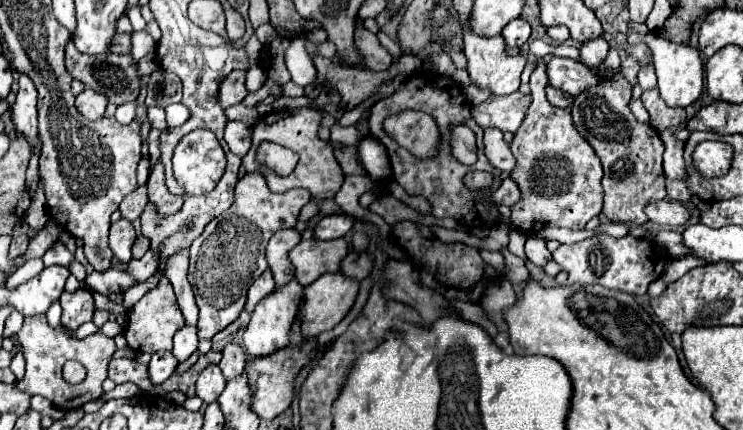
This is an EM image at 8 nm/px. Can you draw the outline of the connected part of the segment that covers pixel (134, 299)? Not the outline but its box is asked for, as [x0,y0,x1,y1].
[123,276,158,312]

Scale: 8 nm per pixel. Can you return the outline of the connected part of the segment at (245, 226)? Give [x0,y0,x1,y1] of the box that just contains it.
[189,172,311,340]

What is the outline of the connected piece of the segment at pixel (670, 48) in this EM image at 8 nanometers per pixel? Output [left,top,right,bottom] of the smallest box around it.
[628,32,703,106]

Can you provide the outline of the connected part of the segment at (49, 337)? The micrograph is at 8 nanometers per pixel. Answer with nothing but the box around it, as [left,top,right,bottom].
[17,314,117,410]

